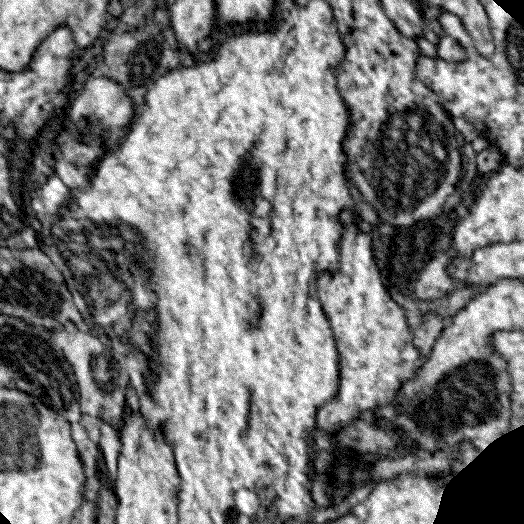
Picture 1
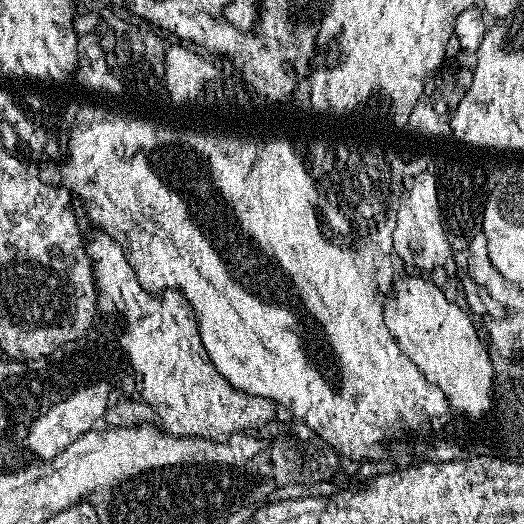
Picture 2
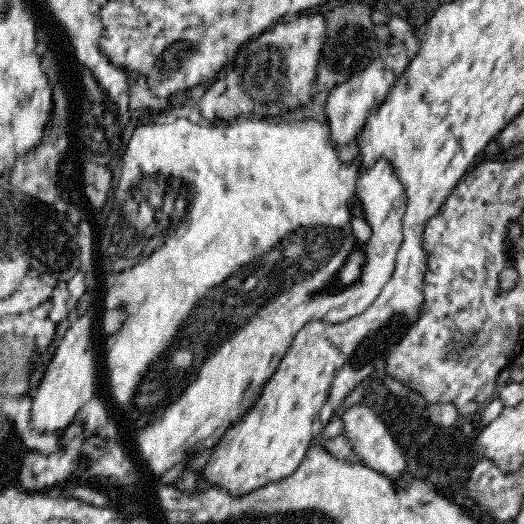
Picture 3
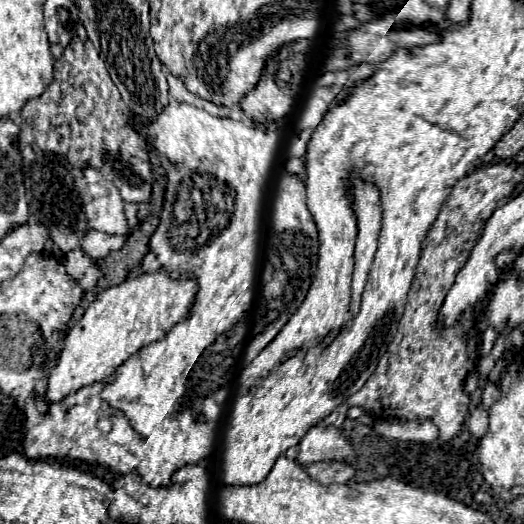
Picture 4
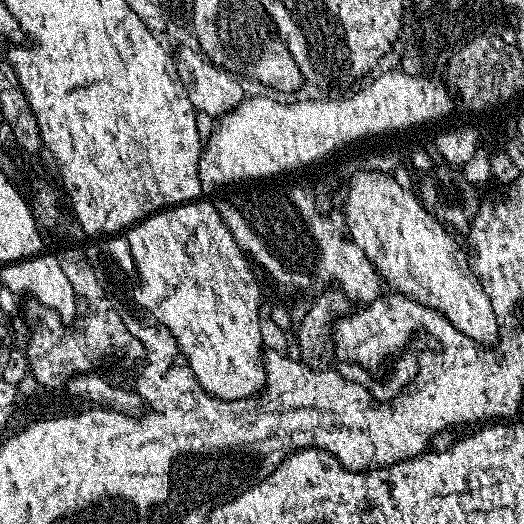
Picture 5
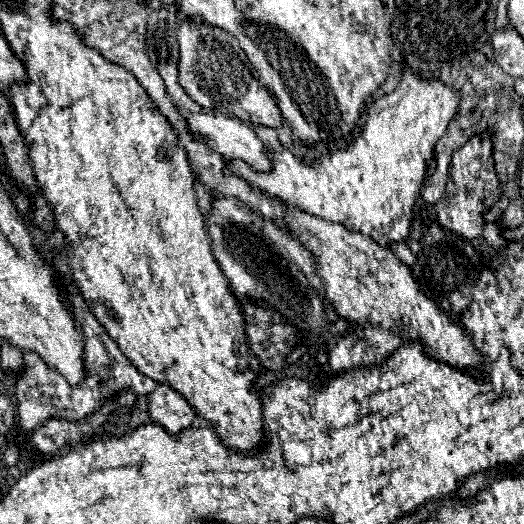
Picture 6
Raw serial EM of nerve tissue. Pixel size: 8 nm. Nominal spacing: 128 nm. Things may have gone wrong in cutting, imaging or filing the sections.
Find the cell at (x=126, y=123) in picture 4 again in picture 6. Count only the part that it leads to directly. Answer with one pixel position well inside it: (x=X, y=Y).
(x=488, y=102)

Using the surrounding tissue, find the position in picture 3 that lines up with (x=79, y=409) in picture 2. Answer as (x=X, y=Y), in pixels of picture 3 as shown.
(x=379, y=449)

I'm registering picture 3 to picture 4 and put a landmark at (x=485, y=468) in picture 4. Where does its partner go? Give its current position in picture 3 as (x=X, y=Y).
(x=484, y=451)

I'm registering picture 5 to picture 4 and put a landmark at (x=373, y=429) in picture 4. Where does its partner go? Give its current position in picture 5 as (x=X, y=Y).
(x=108, y=375)

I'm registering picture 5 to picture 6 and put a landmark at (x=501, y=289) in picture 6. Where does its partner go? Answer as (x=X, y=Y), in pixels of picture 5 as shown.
(x=497, y=215)

